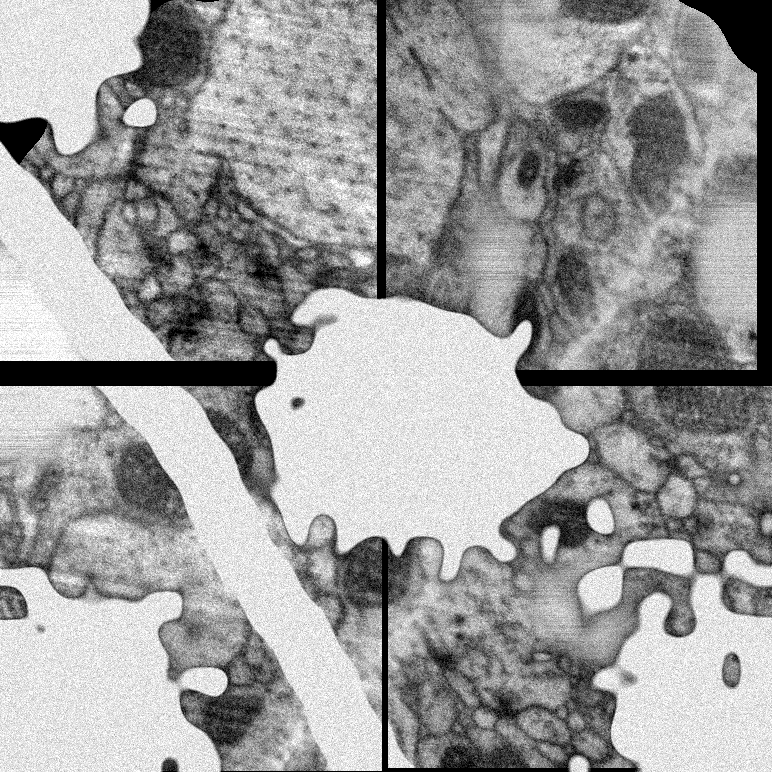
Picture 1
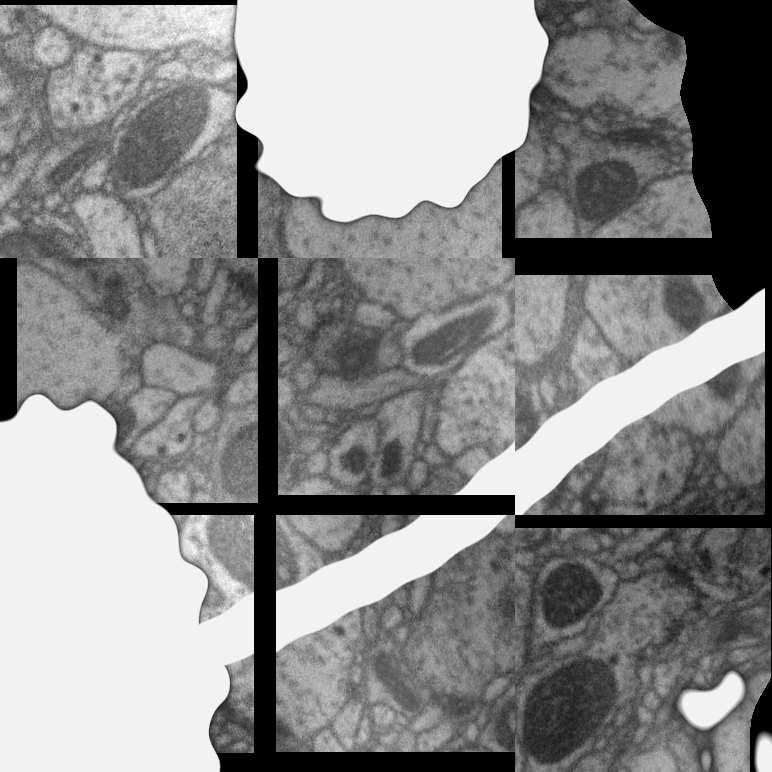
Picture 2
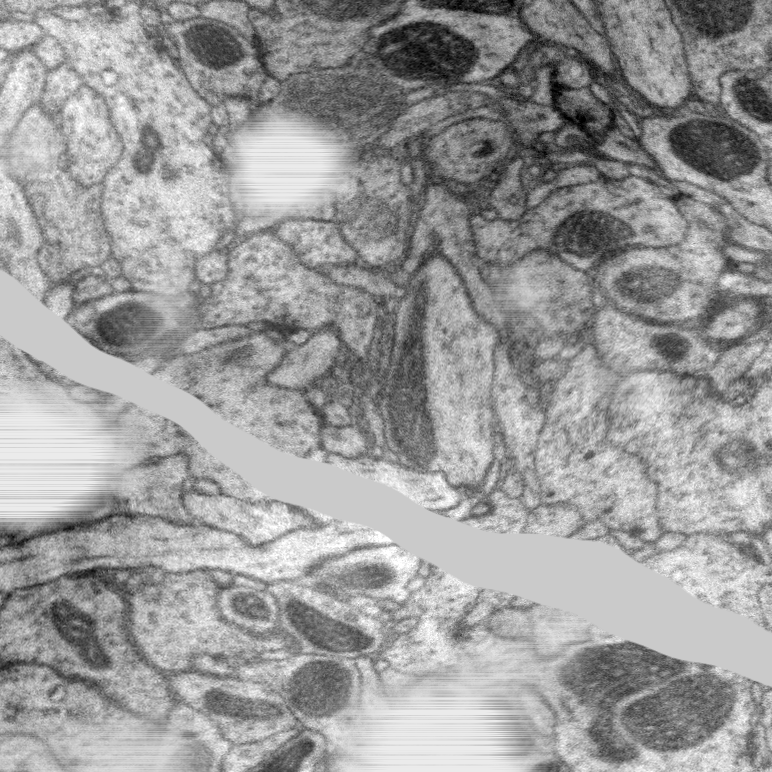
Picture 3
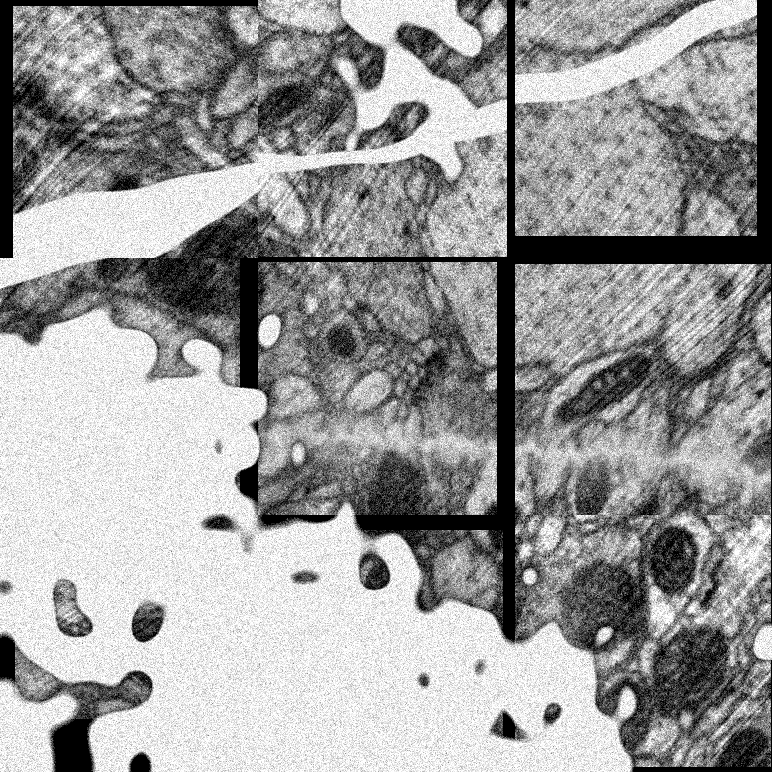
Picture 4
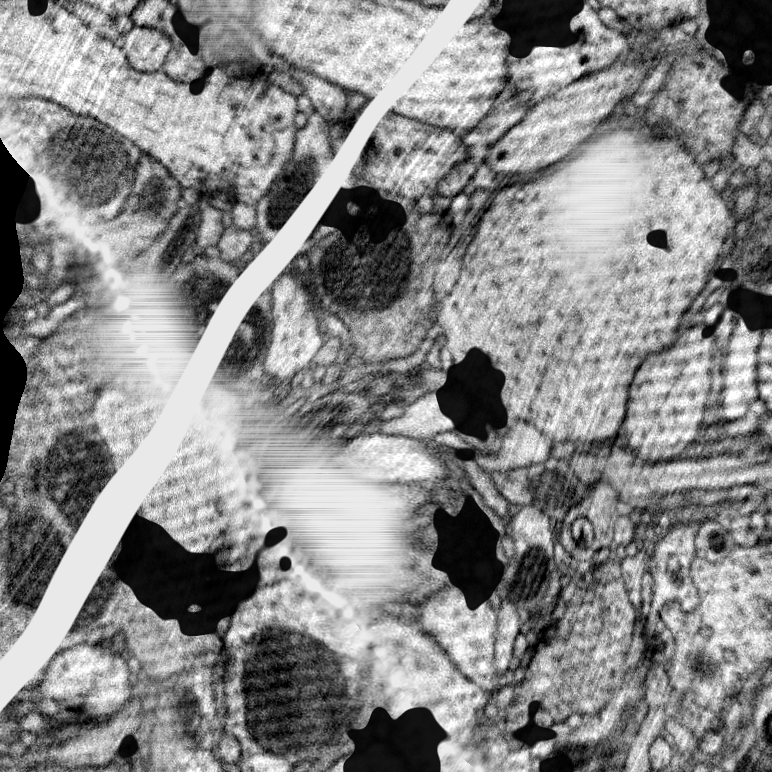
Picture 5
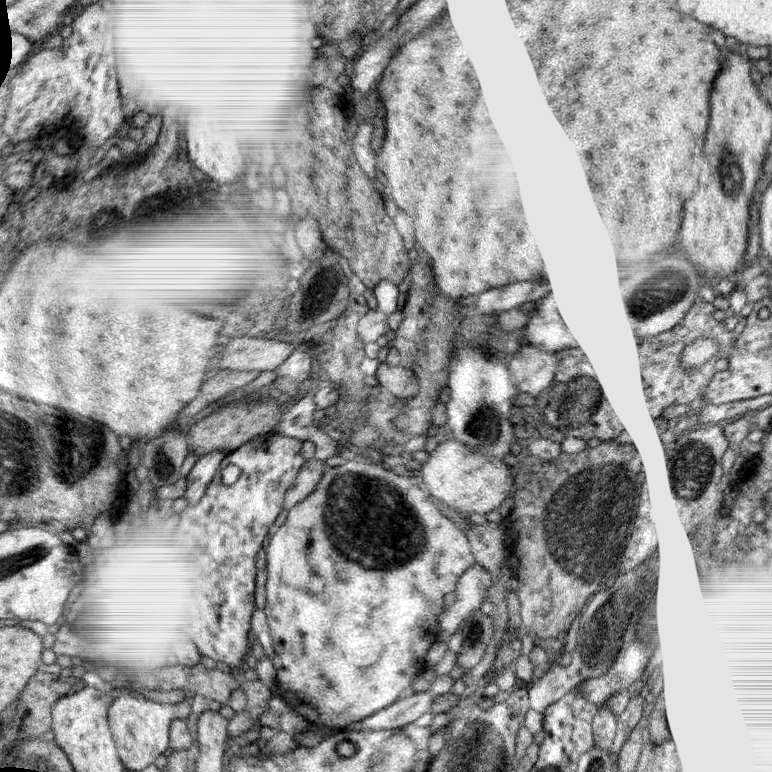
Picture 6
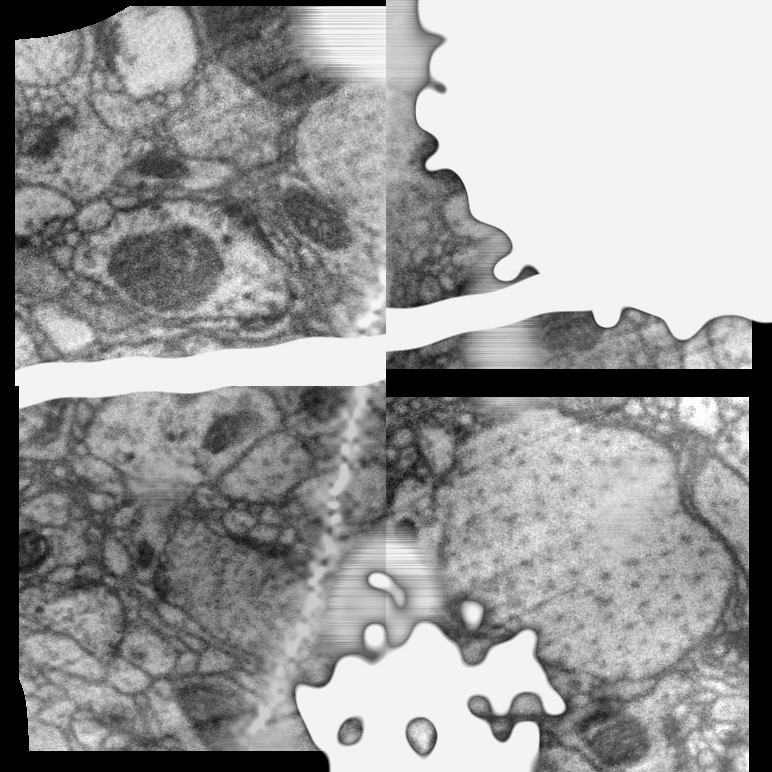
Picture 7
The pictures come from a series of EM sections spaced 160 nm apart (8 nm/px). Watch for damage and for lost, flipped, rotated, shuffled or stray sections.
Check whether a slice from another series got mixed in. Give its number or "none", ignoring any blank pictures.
3

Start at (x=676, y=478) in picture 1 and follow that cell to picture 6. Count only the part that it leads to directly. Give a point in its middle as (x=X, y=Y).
(x=470, y=598)

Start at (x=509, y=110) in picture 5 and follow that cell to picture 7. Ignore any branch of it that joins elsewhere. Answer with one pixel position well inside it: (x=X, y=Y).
(x=697, y=410)

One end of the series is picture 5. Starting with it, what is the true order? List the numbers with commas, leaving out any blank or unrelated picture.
5, 7, 2, 4, 6, 1

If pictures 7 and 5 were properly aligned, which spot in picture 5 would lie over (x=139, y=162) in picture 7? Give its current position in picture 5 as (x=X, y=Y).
(x=189, y=709)

